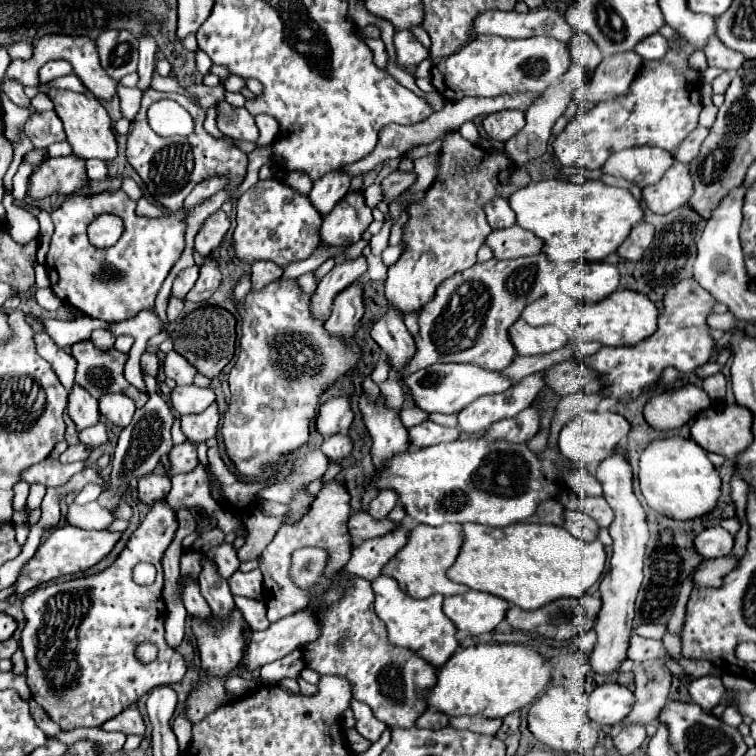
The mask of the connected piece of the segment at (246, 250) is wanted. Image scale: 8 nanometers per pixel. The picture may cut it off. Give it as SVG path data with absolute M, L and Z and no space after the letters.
M276 179L258 181L236 203L236 229L234 229L234 253L240 261L274 261L278 267L286 267L294 261L308 259L316 247L316 227L320 227L320 215L308 201L308 197L292 191L286 183Z

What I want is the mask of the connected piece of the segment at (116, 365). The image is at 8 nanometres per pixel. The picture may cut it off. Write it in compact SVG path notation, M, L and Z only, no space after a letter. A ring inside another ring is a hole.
M80 341L72 345L72 355L78 361L76 383L92 397L98 399L102 393L124 393L134 399L138 409L148 401L146 393L140 393L124 379L126 353L120 353L114 347L110 351L100 351L92 341Z

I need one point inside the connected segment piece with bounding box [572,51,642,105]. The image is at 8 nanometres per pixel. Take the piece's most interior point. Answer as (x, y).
(611, 78)

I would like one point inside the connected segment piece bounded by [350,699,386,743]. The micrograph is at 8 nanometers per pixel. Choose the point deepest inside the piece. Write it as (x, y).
(366, 724)

